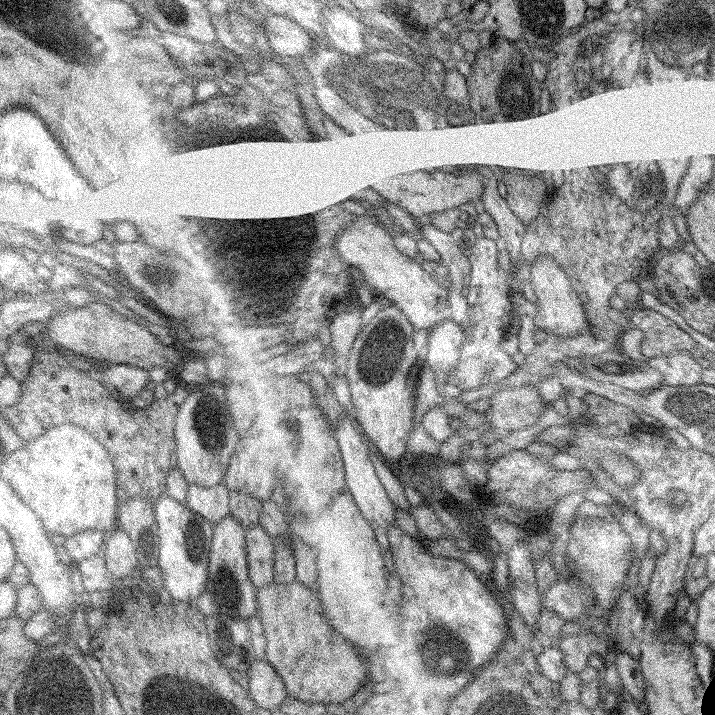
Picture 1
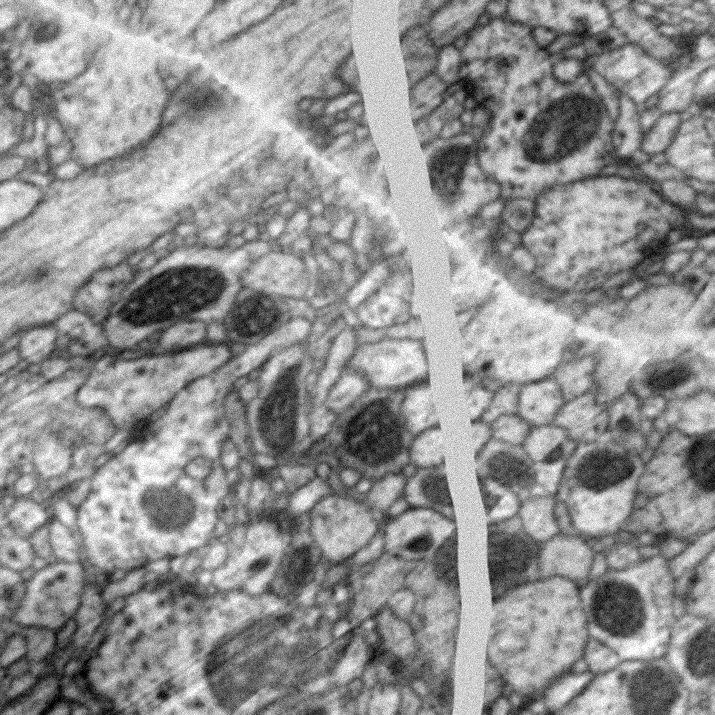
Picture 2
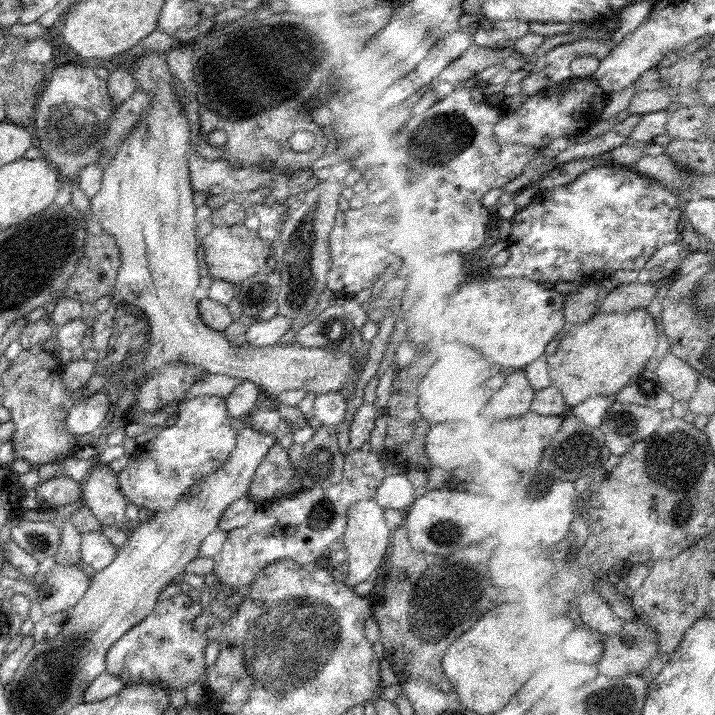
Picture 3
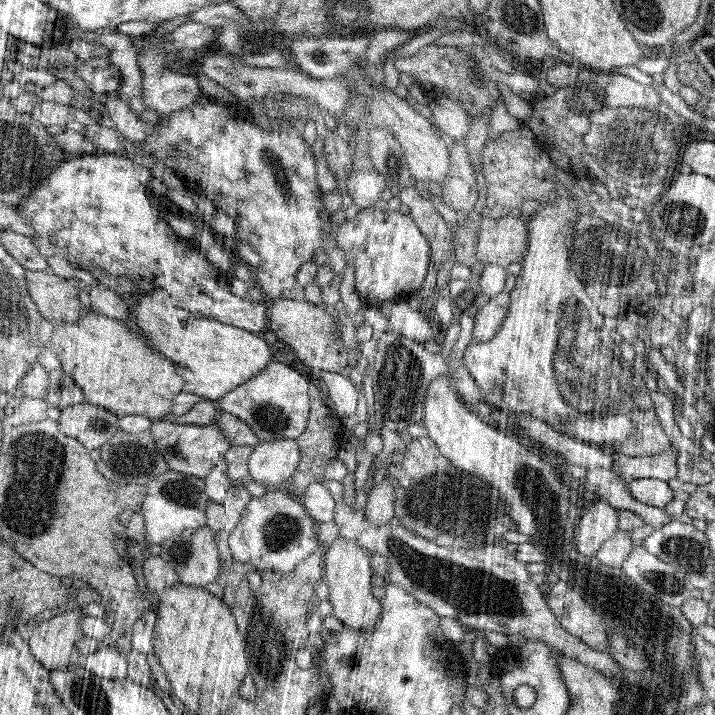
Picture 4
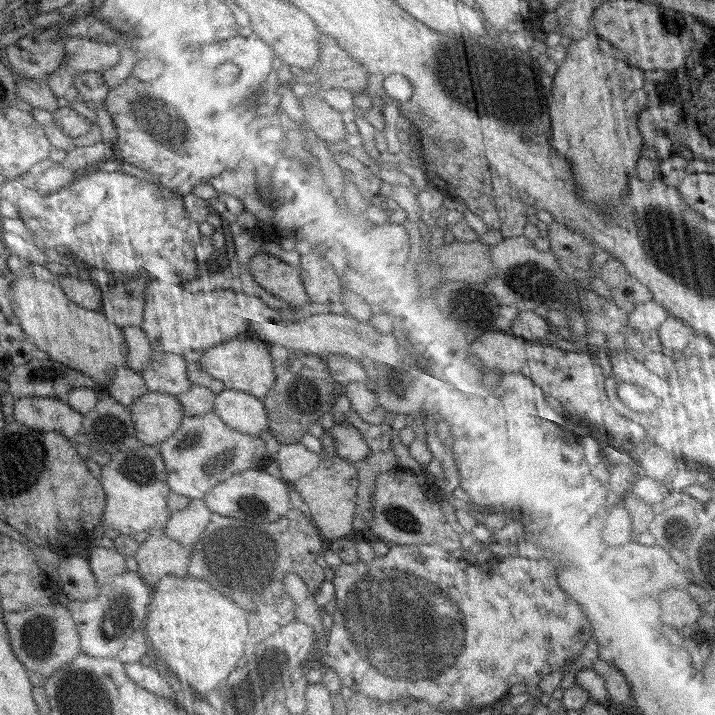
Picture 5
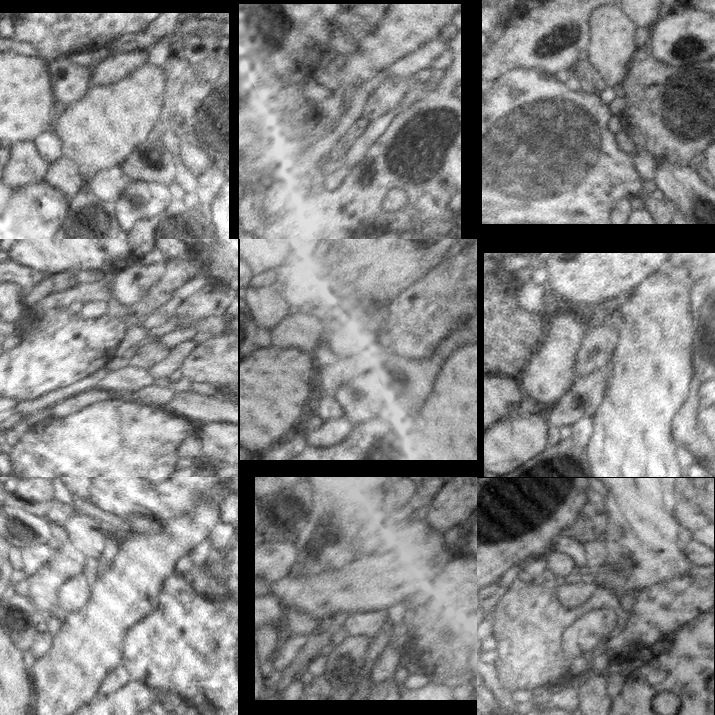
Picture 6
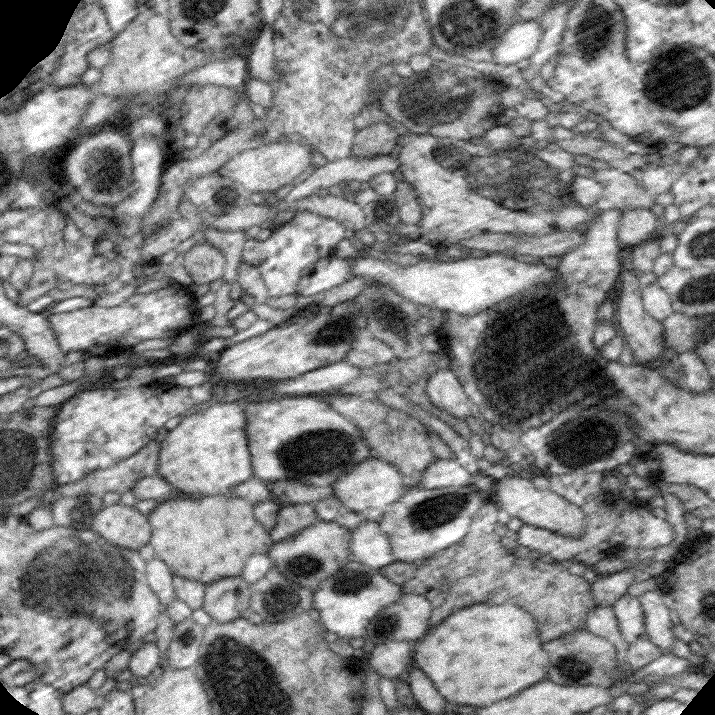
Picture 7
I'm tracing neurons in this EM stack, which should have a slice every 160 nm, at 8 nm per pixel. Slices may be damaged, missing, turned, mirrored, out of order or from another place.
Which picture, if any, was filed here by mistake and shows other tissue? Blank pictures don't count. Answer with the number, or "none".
none

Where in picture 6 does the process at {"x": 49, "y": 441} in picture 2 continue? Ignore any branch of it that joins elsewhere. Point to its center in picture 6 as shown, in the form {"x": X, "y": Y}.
{"x": 592, "y": 701}

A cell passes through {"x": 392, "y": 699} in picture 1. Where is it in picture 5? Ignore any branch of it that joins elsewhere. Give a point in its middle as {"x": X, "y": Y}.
{"x": 83, "y": 293}

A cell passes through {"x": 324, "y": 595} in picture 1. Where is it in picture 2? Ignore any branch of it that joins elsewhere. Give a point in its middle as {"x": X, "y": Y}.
{"x": 515, "y": 336}

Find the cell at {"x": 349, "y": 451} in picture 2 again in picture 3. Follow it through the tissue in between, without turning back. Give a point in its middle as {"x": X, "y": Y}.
{"x": 405, "y": 443}

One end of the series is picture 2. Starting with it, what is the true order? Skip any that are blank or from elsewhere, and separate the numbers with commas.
2, 5, 6, 3, 4, 7, 1

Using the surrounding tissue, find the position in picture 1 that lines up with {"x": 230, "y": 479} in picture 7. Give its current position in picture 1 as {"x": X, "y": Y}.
{"x": 330, "y": 580}

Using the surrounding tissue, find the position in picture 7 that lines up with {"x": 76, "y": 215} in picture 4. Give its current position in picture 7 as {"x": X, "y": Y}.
{"x": 86, "y": 447}

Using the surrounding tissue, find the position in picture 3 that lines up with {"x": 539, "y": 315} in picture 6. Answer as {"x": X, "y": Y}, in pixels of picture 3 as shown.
{"x": 50, "y": 73}

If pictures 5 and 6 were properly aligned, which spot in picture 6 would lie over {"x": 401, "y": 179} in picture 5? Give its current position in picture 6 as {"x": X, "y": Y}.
{"x": 300, "y": 152}

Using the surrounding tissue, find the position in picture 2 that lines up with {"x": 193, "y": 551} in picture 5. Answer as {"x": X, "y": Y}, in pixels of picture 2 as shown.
{"x": 537, "y": 557}

